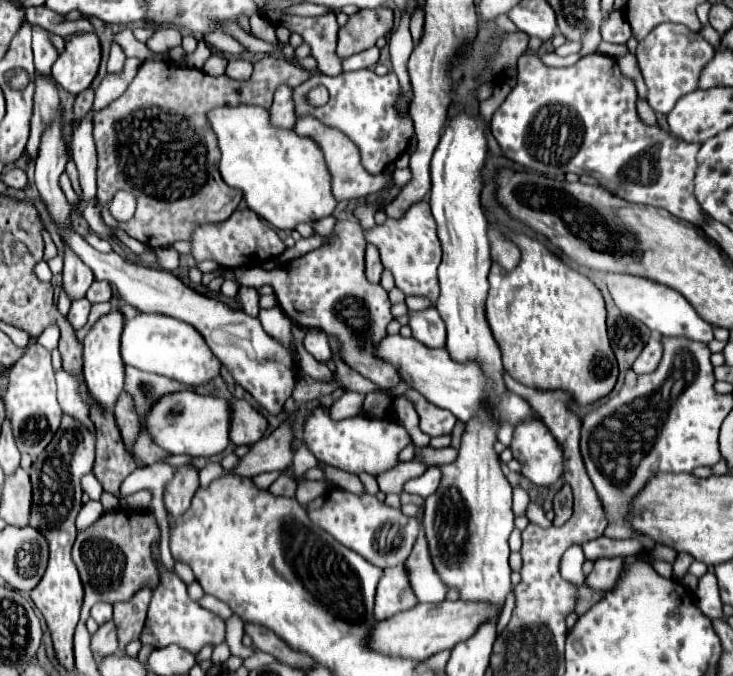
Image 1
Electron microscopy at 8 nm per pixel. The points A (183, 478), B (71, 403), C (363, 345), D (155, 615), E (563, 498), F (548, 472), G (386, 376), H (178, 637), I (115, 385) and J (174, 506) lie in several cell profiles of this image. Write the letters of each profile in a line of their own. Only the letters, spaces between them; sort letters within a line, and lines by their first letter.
A J
B
C G
D H
E
F
I

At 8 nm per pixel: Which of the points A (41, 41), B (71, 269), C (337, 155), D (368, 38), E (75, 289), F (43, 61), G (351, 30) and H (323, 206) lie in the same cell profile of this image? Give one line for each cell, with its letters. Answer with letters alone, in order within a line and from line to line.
A F
B E
C
D G
H

